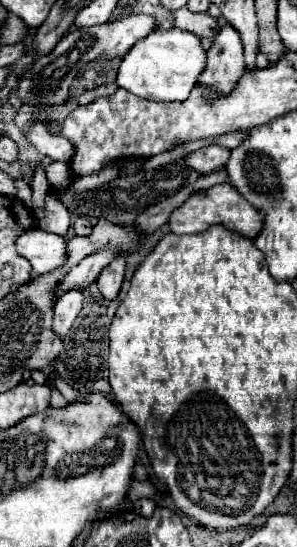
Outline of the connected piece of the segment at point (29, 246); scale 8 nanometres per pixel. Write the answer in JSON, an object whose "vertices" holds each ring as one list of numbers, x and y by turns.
{"vertices":[[32,229,30,233,22,233,16,241,18,251,22,257,26,257,32,265,32,271,38,275,50,273,58,267,62,267,68,259,66,251,66,237,54,235,42,229]]}

